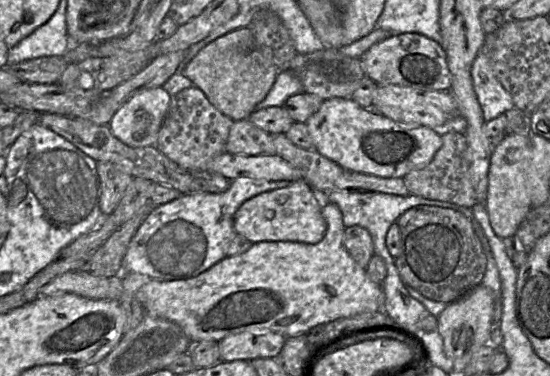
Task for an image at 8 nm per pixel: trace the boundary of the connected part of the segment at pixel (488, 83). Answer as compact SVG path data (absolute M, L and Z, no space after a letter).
M482 50L472 64L471 77L485 122L515 107L511 95L494 75L490 60Z

